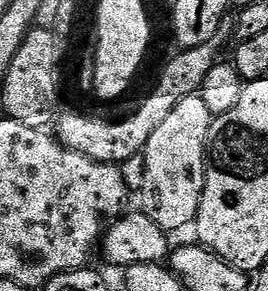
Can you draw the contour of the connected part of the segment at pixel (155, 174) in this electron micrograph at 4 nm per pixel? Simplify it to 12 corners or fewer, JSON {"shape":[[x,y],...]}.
{"shape":[[199,94],[144,147],[142,211],[169,234],[200,209],[213,119]]}

